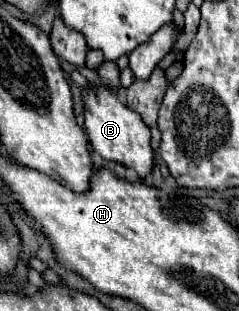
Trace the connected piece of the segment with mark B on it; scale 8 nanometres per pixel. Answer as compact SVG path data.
M108 87L86 89L84 103L86 103L86 133L92 143L92 149L106 161L116 161L122 163L124 167L134 169L138 179L146 179L146 175L152 173L154 167L154 153L150 145L148 125L144 125L138 113L122 105Z

